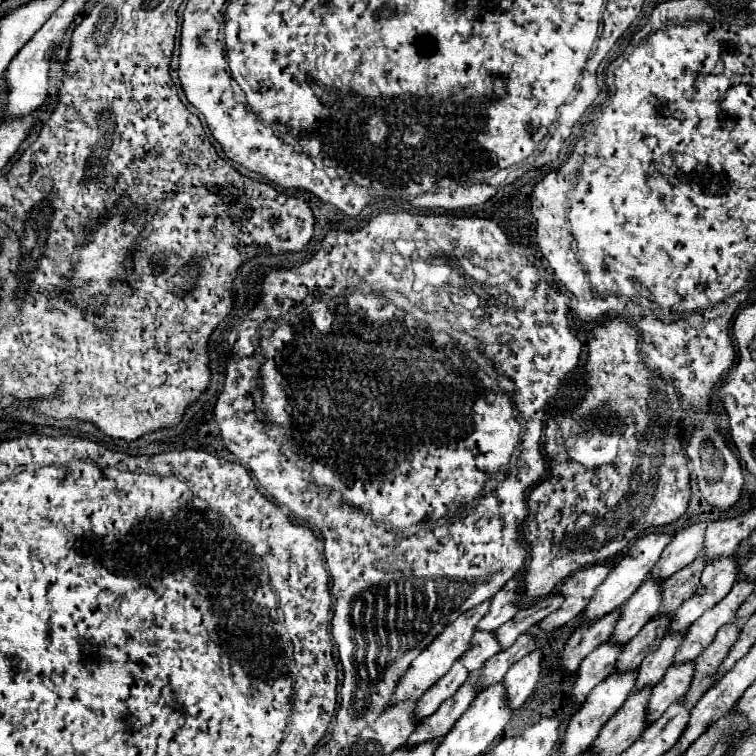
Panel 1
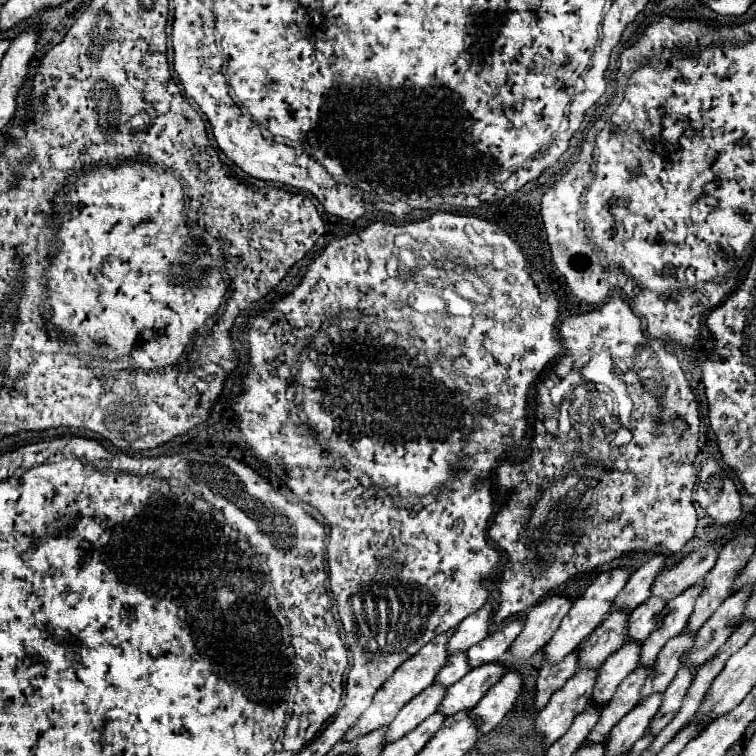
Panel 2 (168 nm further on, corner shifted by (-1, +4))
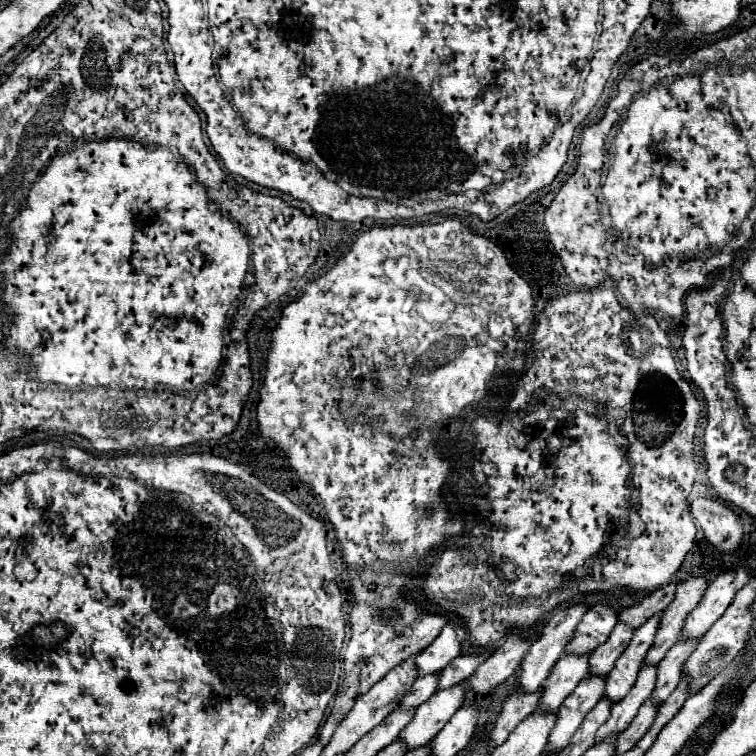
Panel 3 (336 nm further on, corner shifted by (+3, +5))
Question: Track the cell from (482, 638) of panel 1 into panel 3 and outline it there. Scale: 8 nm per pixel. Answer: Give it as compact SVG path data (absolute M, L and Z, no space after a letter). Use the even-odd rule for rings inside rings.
M431 673L429 677L419 677L411 691L401 699L401 707L409 709L409 707L419 707L421 703L425 703L435 691L437 691L437 677L441 677L441 673Z

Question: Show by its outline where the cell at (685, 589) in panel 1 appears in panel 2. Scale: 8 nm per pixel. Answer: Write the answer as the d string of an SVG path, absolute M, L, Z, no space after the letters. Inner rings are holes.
M651 596L641 606L637 606L627 624L627 642L643 642L657 626L657 618L663 610L665 602L657 596Z

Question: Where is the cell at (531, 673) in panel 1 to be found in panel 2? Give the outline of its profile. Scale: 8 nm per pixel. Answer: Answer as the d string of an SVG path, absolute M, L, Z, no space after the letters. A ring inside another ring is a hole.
M507 672L481 700L475 708L471 708L469 718L477 722L481 734L489 734L503 716L513 708L517 696L521 694L521 674L519 672Z

